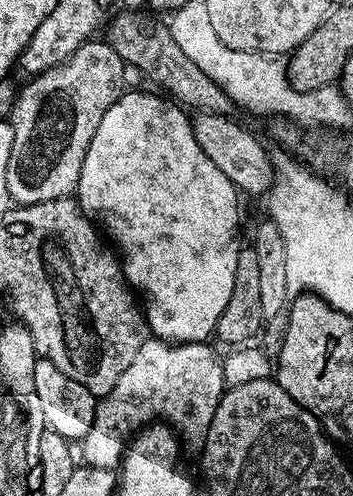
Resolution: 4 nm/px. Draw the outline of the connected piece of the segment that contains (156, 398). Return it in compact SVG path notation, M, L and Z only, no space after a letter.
M148 338L141 346L141 354L133 358L129 370L121 374L117 386L98 401L93 426L81 441L82 463L93 468L118 469L133 433L156 418L166 421L186 447L188 444L195 450L202 449L213 414L217 414L217 406L225 391L223 361L219 356L215 357L209 345L207 342L173 344Z

